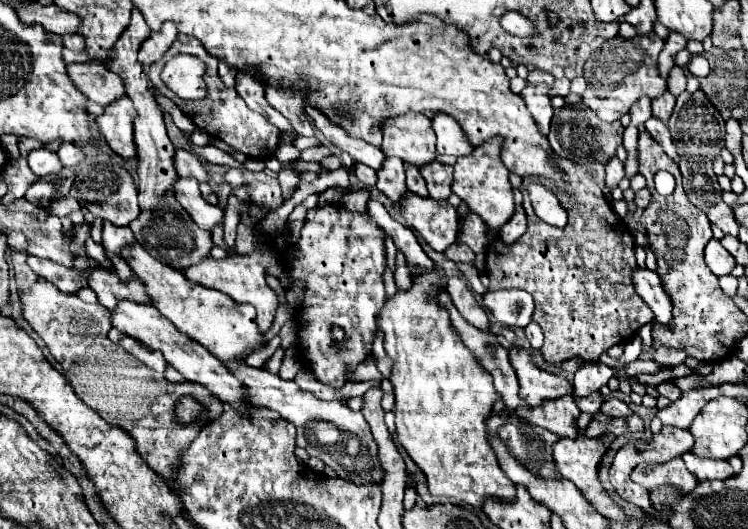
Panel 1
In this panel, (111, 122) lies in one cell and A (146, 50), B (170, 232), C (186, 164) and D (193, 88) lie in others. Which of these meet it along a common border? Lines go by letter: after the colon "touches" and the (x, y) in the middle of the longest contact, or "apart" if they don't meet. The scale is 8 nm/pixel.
A: apart
B: touches (133, 125)
C: apart
D: apart

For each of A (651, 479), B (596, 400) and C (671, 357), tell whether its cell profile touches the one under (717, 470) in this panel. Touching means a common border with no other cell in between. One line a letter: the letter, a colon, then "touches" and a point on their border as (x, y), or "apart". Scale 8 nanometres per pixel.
A: touches (688, 469)
B: apart
C: apart

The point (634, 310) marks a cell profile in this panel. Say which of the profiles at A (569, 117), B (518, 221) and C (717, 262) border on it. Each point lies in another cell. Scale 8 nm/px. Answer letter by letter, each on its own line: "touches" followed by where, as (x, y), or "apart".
A: touches (574, 160)
B: touches (524, 212)
C: apart

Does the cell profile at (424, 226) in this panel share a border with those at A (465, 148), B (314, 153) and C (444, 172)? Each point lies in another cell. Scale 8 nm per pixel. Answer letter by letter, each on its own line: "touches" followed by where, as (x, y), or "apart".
A: apart
B: apart
C: touches (436, 199)

